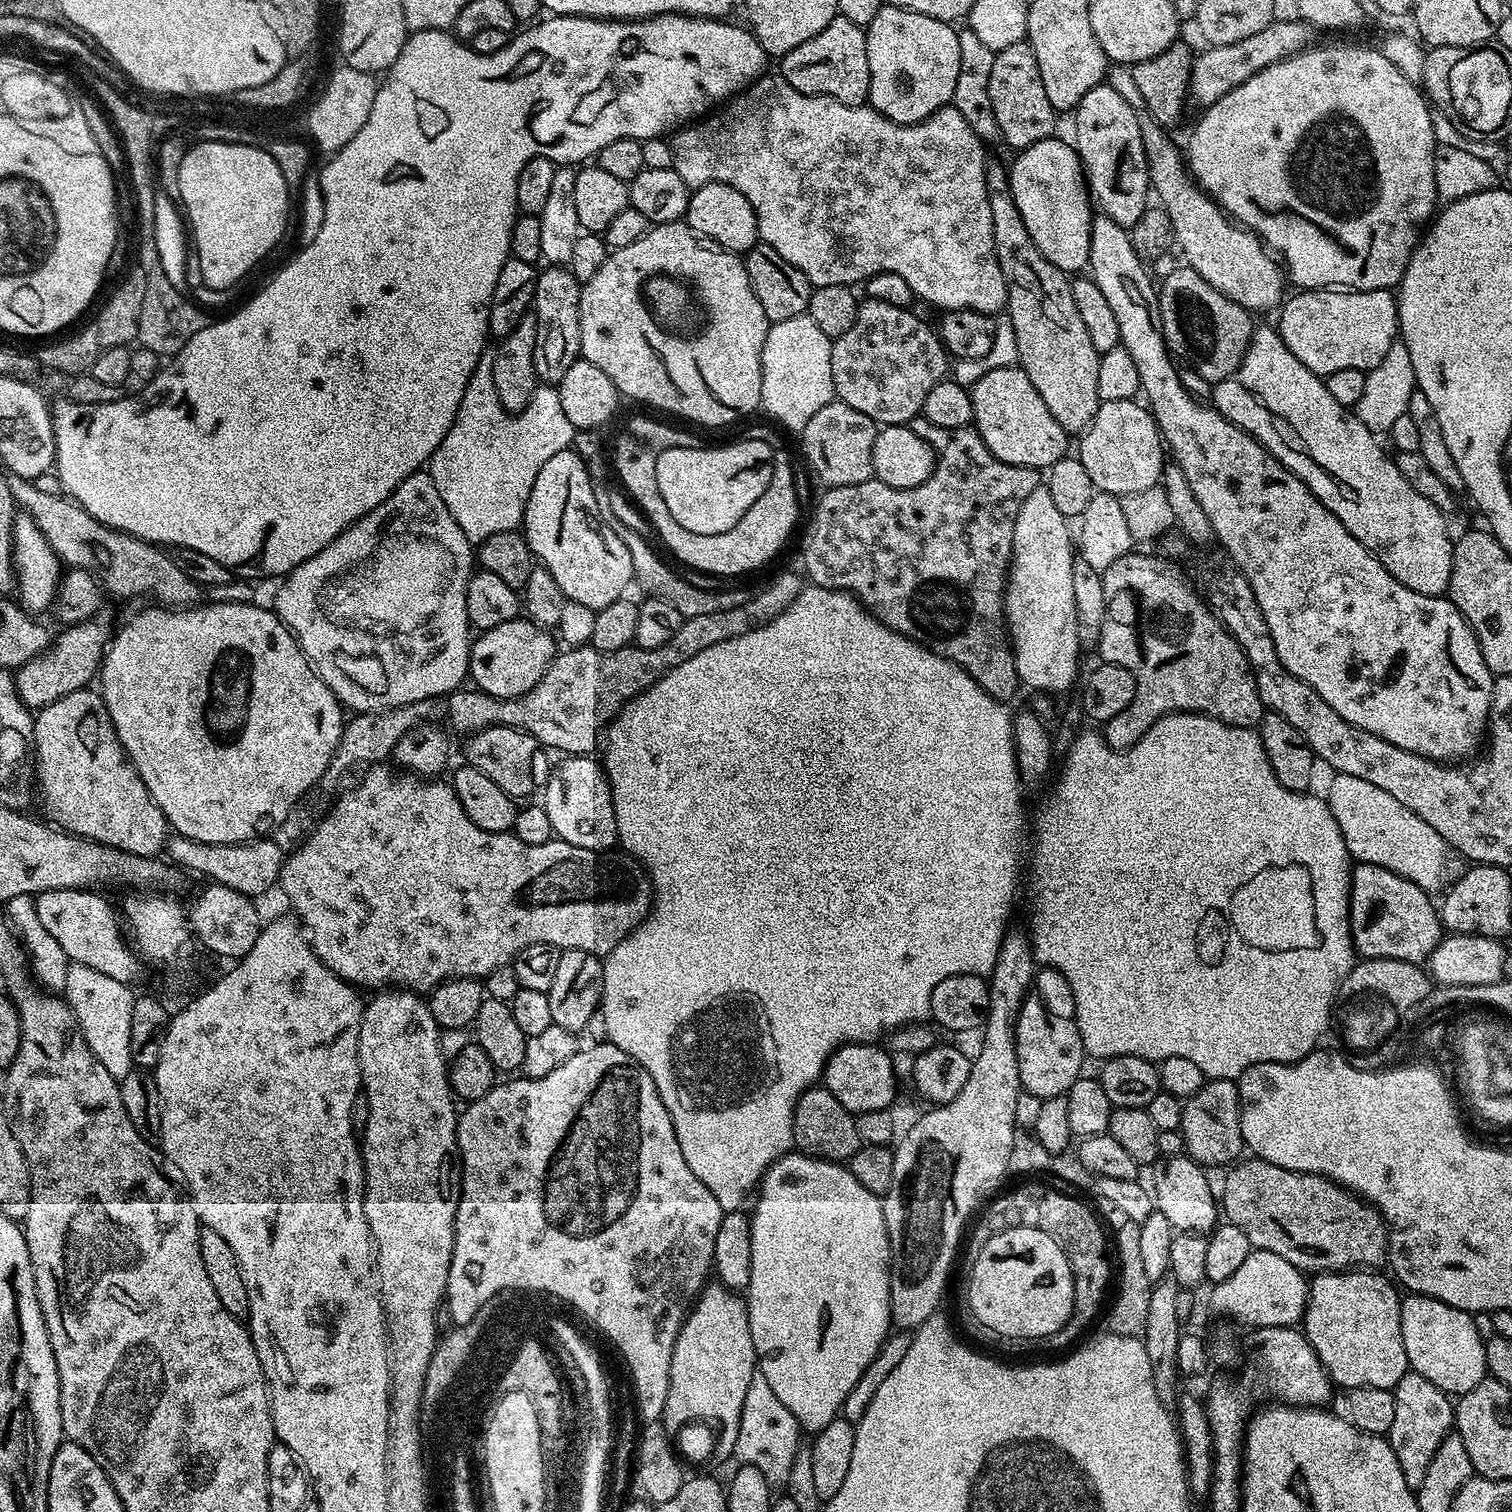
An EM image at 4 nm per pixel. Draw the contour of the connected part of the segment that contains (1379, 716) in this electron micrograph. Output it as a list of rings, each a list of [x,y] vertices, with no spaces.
[[[1093,215],[1088,268],[1090,269],[1090,279],[1098,286],[1098,290],[1102,290],[1106,303],[1114,313],[1114,319],[1118,321],[1120,347],[1124,348],[1126,354],[1130,354],[1130,359],[1134,362],[1135,369],[1138,370],[1139,391],[1142,396],[1145,396],[1143,399],[1146,401],[1152,417],[1156,419],[1157,426],[1160,427],[1160,435],[1166,441],[1167,451],[1174,463],[1186,474],[1186,482],[1190,482],[1190,490],[1194,490],[1194,498],[1198,498],[1198,502],[1202,502],[1202,510],[1206,510],[1206,518],[1210,518],[1210,526],[1214,530],[1218,544],[1228,551],[1227,559],[1236,565],[1239,572],[1246,578],[1246,582],[1250,582],[1250,590],[1254,590],[1254,598],[1258,598],[1258,606],[1262,606],[1266,626],[1270,626],[1270,638],[1274,638],[1274,650],[1281,662],[1284,663],[1284,668],[1290,670],[1290,674],[1294,674],[1302,682],[1306,682],[1306,686],[1310,686],[1315,692],[1322,694],[1323,700],[1333,710],[1338,710],[1338,714],[1342,714],[1342,718],[1346,718],[1346,722],[1350,722],[1394,746],[1402,746],[1402,750],[1441,762],[1460,762],[1465,758],[1475,757],[1478,749],[1486,740],[1488,715],[1492,709],[1494,673],[1486,666],[1480,644],[1476,641],[1472,628],[1464,620],[1464,615],[1456,609],[1451,599],[1444,596],[1418,594],[1414,590],[1402,586],[1402,582],[1398,582],[1398,578],[1394,578],[1394,574],[1390,574],[1386,570],[1386,566],[1382,566],[1382,562],[1378,562],[1378,558],[1370,550],[1366,550],[1366,546],[1362,546],[1362,542],[1358,542],[1358,538],[1354,538],[1354,534],[1350,534],[1350,530],[1346,530],[1346,526],[1342,526],[1342,522],[1338,518],[1334,518],[1334,514],[1330,514],[1330,510],[1326,510],[1326,506],[1322,506],[1322,502],[1318,502],[1318,498],[1306,486],[1306,482],[1302,482],[1290,470],[1283,468],[1253,436],[1242,431],[1238,426],[1234,426],[1234,422],[1230,422],[1228,417],[1223,416],[1219,409],[1211,403],[1194,399],[1188,393],[1186,386],[1182,386],[1181,369],[1176,368],[1177,361],[1168,351],[1164,341],[1164,332],[1160,328],[1160,297],[1157,285],[1155,283],[1152,285],[1153,277],[1150,272],[1150,277],[1148,277],[1148,272],[1144,269],[1147,268],[1145,261],[1135,253],[1129,229],[1118,226],[1118,222],[1114,222],[1106,215]]]

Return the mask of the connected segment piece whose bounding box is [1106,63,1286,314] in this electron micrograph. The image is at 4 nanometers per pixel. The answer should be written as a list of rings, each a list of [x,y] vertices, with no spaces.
[[[1113,63],[1108,69],[1106,83],[1121,98],[1126,98],[1138,118],[1142,130],[1142,146],[1146,150],[1148,182],[1172,223],[1175,243],[1184,251],[1187,267],[1193,268],[1214,290],[1226,294],[1238,306],[1253,314],[1279,309],[1285,299],[1286,272],[1281,261],[1266,247],[1254,232],[1236,223],[1208,193],[1201,190],[1188,170],[1185,153],[1168,137],[1169,129],[1148,112],[1146,98],[1142,98],[1131,67]]]

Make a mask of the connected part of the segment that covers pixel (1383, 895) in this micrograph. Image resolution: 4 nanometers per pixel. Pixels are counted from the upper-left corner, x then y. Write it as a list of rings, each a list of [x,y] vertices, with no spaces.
[[[1357,863],[1348,890],[1348,920],[1352,924],[1352,946],[1365,960],[1394,958],[1423,965],[1439,946],[1442,925],[1433,897],[1422,886],[1382,866]]]

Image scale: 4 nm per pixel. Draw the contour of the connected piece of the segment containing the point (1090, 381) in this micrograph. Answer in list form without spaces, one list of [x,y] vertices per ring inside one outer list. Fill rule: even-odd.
[[[985,159],[984,181],[990,202],[994,254],[998,258],[998,266],[1002,270],[1002,278],[1008,291],[1006,314],[1014,326],[1018,367],[1026,374],[1026,378],[1030,378],[1030,382],[1034,382],[1034,390],[1038,390],[1042,402],[1046,402],[1046,407],[1050,409],[1050,414],[1054,414],[1058,426],[1062,426],[1062,430],[1069,434],[1083,434],[1090,426],[1090,422],[1094,422],[1094,414],[1098,414],[1102,403],[1098,392],[1098,372],[1102,353],[1094,350],[1094,342],[1090,342],[1090,333],[1086,330],[1082,317],[1078,315],[1078,306],[1074,306],[1069,273],[1058,270],[1058,266],[1046,262],[1038,246],[1034,246],[1034,238],[1030,238],[1030,230],[1026,230],[1026,224],[1022,222],[1018,208],[1014,206],[1008,173],[1009,169],[1005,165],[1003,168],[996,160]]]

